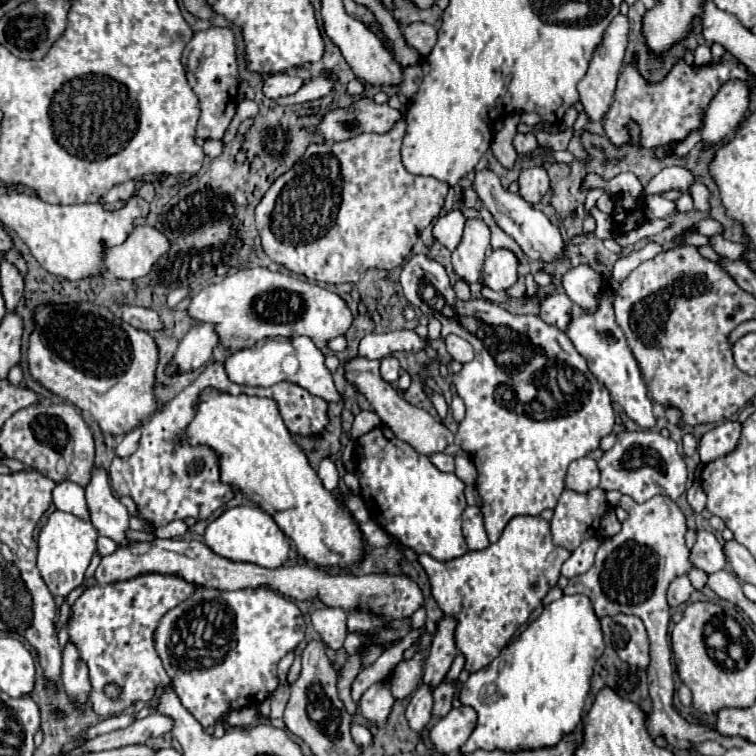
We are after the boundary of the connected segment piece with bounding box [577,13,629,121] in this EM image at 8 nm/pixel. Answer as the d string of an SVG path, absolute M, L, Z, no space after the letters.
M619 13L609 23L609 27L605 29L603 41L593 51L589 69L587 69L585 77L579 81L579 85L577 85L581 103L583 103L585 111L587 111L587 115L591 117L591 121L601 121L605 117L605 113L609 111L609 105L611 105L613 93L615 93L615 85L617 85L617 77L619 77L621 67L623 67L623 55L625 55L625 47L627 47L627 33L629 33L629 19Z

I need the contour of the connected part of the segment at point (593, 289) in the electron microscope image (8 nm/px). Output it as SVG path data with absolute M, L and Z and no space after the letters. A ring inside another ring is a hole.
M577 265L563 277L563 289L577 307L587 313L595 313L599 307L599 293L603 289L603 277L589 265Z

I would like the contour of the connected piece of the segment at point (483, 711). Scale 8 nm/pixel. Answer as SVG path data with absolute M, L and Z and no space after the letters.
M563 595L561 599L545 605L543 607L543 613L537 619L533 619L519 637L515 637L511 643L507 643L507 647L487 667L471 673L469 679L467 679L467 683L463 685L463 689L459 693L459 699L461 699L463 705L471 705L479 713L479 719L477 719L477 727L473 729L471 737L461 747L461 753L467 755L467 753L477 751L477 749L487 749L487 751L503 749L505 751L505 749L541 749L541 745L557 745L557 741L561 741L565 735L573 733L577 725L581 725L583 705L585 705L585 699L589 695L589 679L591 679L591 673L593 673L593 665L595 665L597 657L601 657L603 649L605 649L605 643L603 643L601 625L599 625L597 615L593 613L593 603L589 601L589 597L585 597L585 595Z

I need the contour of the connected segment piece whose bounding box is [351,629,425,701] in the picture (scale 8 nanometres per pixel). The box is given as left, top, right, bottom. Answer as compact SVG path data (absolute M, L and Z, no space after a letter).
M413 629L413 631L409 631L407 637L403 637L403 639L401 639L399 643L395 643L393 647L385 649L375 663L363 667L361 673L357 675L352 684L352 699L359 701L359 697L361 697L367 690L367 687L371 687L373 683L389 681L389 677L391 677L395 665L403 659L403 651L405 651L407 647L411 647L421 633L425 633L425 629Z

